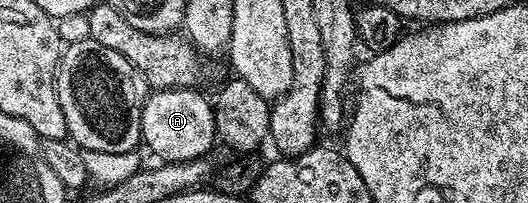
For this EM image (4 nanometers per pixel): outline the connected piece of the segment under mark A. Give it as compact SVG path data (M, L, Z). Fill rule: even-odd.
M182 88L179 90L153 90L145 100L143 116L141 117L141 141L151 153L162 163L191 161L206 157L213 142L218 141L217 125L213 115L213 102L205 99L197 88Z

